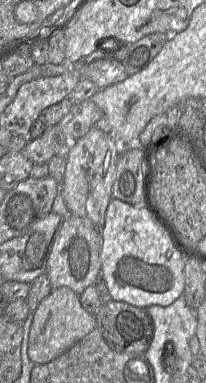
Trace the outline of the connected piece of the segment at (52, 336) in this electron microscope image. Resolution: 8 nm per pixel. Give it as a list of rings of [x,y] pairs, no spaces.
[[[68,287],[52,289],[34,312],[28,340],[29,358],[35,365],[49,363],[95,328],[95,317],[82,307],[77,293]]]

